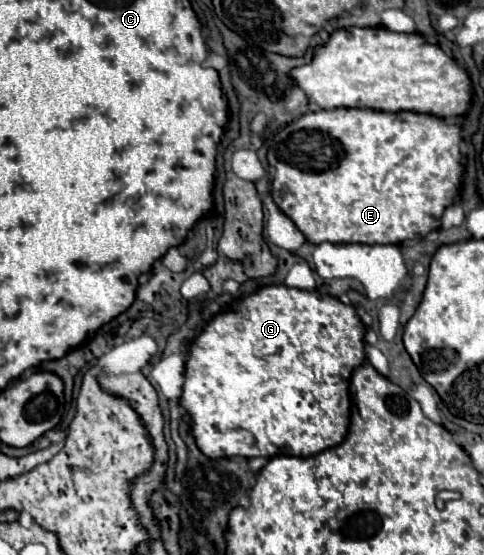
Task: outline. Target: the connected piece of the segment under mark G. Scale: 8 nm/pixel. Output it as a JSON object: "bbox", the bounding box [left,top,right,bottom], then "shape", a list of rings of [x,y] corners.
{"bbox":[179,284,365,458],"shape":[[[285,284],[265,286],[257,294],[251,294],[245,300],[241,300],[233,310],[221,312],[215,318],[211,318],[205,330],[195,338],[195,342],[191,344],[191,356],[185,364],[185,386],[179,402],[193,420],[193,436],[197,440],[199,450],[209,458],[313,456],[327,448],[343,444],[351,422],[351,394],[347,382],[351,380],[353,370],[359,368],[361,364],[365,364],[365,326],[353,304],[343,304],[339,298],[319,290],[299,290],[299,288],[289,288]]]}

